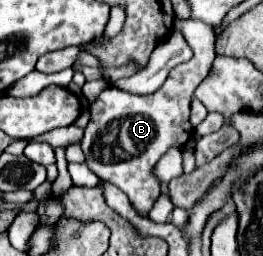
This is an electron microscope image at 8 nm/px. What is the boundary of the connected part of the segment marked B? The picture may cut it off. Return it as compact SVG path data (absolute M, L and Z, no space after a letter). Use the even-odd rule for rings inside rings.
M193 56L189 62L177 64L169 72L165 84L149 96L135 96L117 88L107 88L99 100L91 104L91 120L81 142L87 166L103 182L121 188L143 216L147 216L151 204L161 192L161 182L153 174L155 164L171 146L183 148L193 134L193 126L189 122L189 106L195 88L209 74L209 70L211 62L203 60L203 56Z

